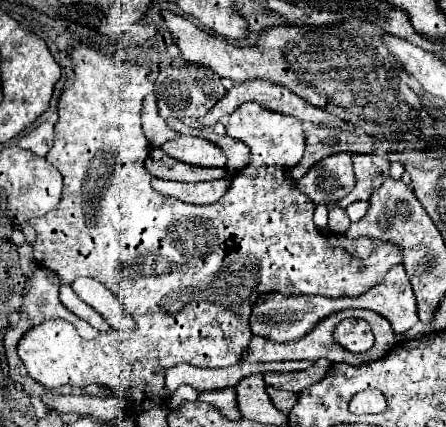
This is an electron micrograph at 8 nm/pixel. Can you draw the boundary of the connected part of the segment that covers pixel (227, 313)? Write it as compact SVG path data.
M73 45L71 51L67 53L67 57L71 59L71 65L73 65L73 73L75 73L75 81L71 87L63 89L61 97L59 97L59 121L55 123L55 143L53 143L53 149L47 153L45 159L49 163L53 163L59 173L63 175L63 195L61 195L61 201L59 201L59 207L43 217L37 217L33 221L29 221L33 225L33 229L37 231L37 237L35 237L35 243L33 243L33 255L35 255L35 261L43 267L47 267L49 271L53 271L57 275L57 279L61 281L61 285L71 285L73 279L77 277L91 277L91 279L97 279L99 283L103 283L113 295L117 295L125 309L129 311L129 315L135 319L137 323L137 329L131 331L131 333L123 333L123 331L107 331L107 333L101 333L99 337L95 337L93 341L85 341L81 339L81 335L77 333L77 329L67 323L67 321L45 321L33 329L29 329L21 341L19 341L19 357L21 361L25 363L29 375L39 381L43 387L47 389L59 389L63 385L67 387L85 387L89 383L97 383L97 385L107 385L111 387L117 395L129 399L133 403L133 409L135 411L147 411L147 409L153 409L153 407L163 407L169 399L167 399L167 391L165 391L165 377L163 377L163 371L167 367L173 367L177 363L191 363L195 367L227 367L227 365L233 365L233 363L239 363L241 361L241 355L243 351L247 349L253 333L249 329L249 315L251 315L251 307L253 303L257 301L259 293L265 293L265 289L271 289L271 291L279 291L285 295L329 295L329 297L343 297L343 295L361 295L365 293L369 287L377 285L385 273L389 271L389 267L395 267L401 263L401 249L391 245L391 243L383 243L383 245L377 245L375 241L371 239L347 239L343 235L321 235L313 221L313 203L311 199L299 191L297 187L297 181L291 177L291 169L301 161L303 157L303 149L305 149L305 139L303 139L303 127L301 127L301 121L295 119L295 117L289 117L289 115L279 115L279 113L273 113L273 111L267 111L263 109L261 105L257 103L245 103L243 107L239 107L229 119L227 119L227 135L233 137L233 139L239 139L243 141L249 151L251 151L251 161L249 165L235 173L233 175L233 181L227 189L227 193L213 205L191 205L191 203L183 203L179 199L173 199L173 197L165 197L157 191L153 191L153 187L149 185L151 181L151 175L149 171L145 171L143 167L143 161L145 157L149 155L150 144L145 135L143 135L143 129L141 129L141 117L139 117L139 111L141 111L141 103L145 99L145 95L153 93L153 83L149 81L149 73L151 69L145 67L145 65L139 65L139 63L119 63L115 61L113 57L107 57L107 55L101 55L99 51L87 47L87 45Z

